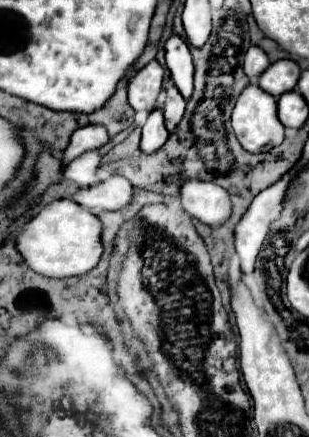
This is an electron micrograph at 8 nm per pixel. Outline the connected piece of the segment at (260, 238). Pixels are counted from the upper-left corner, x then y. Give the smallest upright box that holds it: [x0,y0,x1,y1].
[234,176,290,274]

